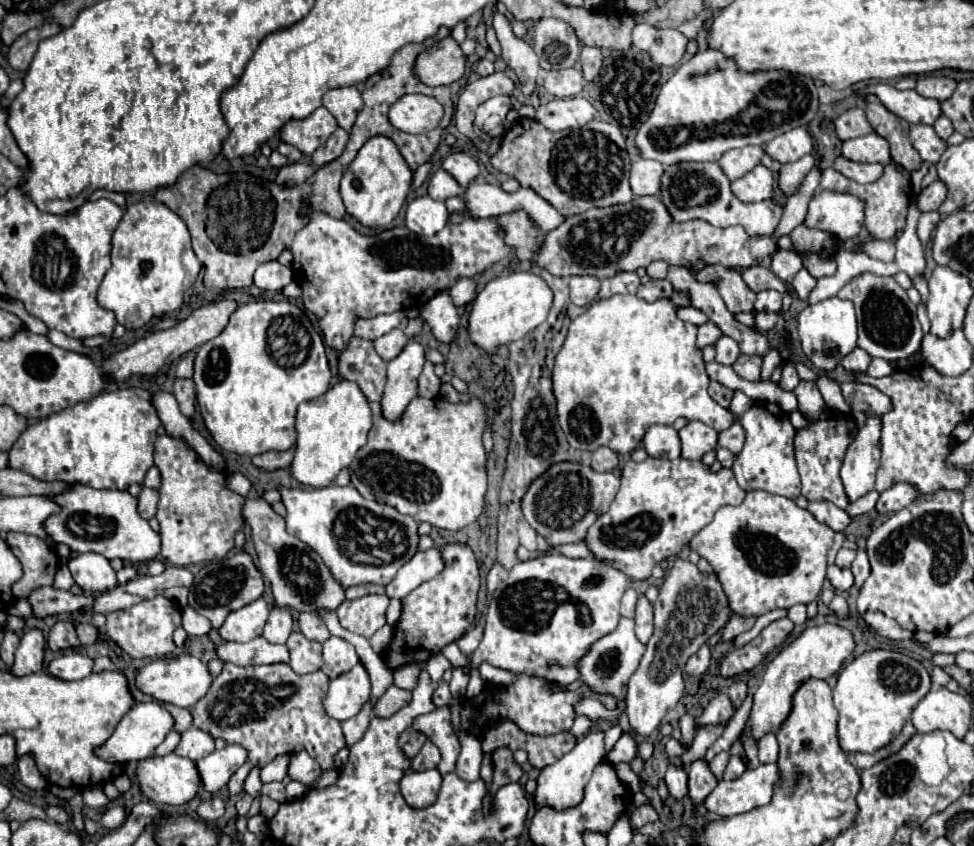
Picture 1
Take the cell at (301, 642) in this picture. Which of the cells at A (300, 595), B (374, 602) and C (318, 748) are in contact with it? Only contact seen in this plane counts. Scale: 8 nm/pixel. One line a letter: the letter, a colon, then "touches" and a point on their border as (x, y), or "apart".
A: apart
B: apart
C: touches (299, 673)

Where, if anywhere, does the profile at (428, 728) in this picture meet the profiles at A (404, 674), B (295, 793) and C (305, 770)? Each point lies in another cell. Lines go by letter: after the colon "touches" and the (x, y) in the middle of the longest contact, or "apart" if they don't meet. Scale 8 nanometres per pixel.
A: apart
B: apart
C: apart

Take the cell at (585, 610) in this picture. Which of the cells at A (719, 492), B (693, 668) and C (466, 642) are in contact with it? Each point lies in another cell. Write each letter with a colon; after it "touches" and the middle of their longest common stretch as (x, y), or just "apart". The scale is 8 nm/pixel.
A: touches (623, 573)
B: apart
C: touches (481, 635)

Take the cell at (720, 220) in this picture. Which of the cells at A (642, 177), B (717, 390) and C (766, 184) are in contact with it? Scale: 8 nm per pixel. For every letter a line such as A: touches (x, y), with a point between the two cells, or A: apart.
A: touches (660, 180)
B: apart
C: touches (742, 200)

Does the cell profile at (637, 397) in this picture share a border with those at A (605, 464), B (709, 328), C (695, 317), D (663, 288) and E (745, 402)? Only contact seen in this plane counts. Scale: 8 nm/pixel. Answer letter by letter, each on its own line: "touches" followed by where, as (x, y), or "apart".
A: touches (609, 448)
B: touches (695, 341)
C: touches (683, 320)
D: touches (650, 301)
E: touches (731, 413)

